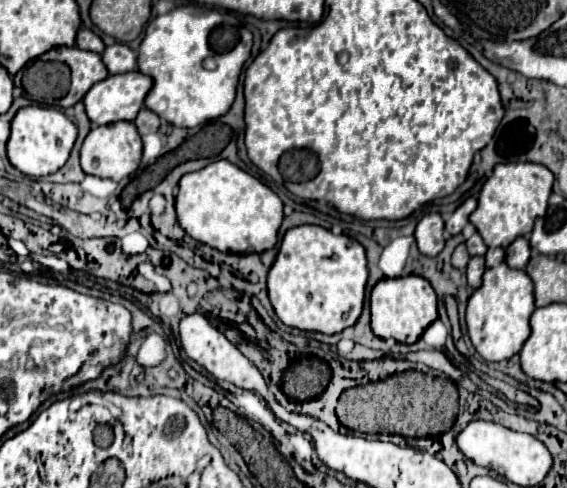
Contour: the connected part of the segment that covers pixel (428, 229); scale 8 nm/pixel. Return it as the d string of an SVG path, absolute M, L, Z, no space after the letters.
M440 214L424 216L416 226L416 244L424 256L438 256L444 248L444 220Z

